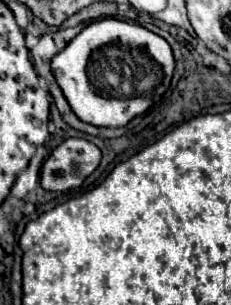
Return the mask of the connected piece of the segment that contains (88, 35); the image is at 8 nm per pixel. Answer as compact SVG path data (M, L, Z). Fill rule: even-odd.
M114 17L98 19L86 25L54 59L52 59L52 73L56 77L56 83L64 91L66 101L70 103L76 117L84 123L96 125L96 127L124 127L128 121L132 121L136 115L142 115L152 106L152 99L160 99L166 89L170 87L170 79L174 73L175 58L172 55L170 45L160 35L136 25L126 23ZM106 43L124 43L128 47L144 47L146 53L152 57L152 71L144 73L130 73L124 75L122 81L118 81L118 93L116 95L96 95L92 91L92 85L88 83L88 73L84 67L88 67L88 55L96 51L96 47L102 47Z

